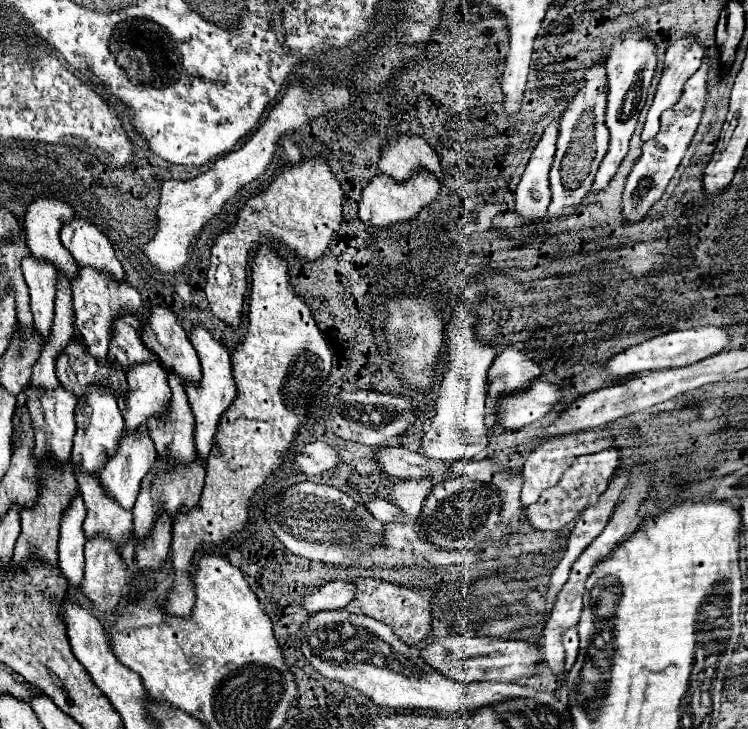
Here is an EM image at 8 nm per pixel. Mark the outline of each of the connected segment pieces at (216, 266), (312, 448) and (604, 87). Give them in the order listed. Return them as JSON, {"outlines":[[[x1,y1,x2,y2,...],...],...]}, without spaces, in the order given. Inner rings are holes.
{"outlines":[[[324,157,300,159,300,163,294,163,290,169,282,169,260,195,246,201,236,215,236,223,220,233,212,245,206,285,212,313,232,327,240,325,240,311,246,293,246,259,250,249,258,247,264,237,284,241,298,257,310,261,320,257,342,223,342,201,344,193,340,183]],[[322,441,306,443,294,455,296,469,302,471,302,473,306,473,306,475,320,475,322,471,334,469,336,463,338,463,336,451,330,445,322,443]],[[600,57,592,67,584,73,584,87,576,91,568,109,560,119,560,135,558,149,554,157,554,165,550,171,550,189,552,203,548,207,548,215,556,217,562,213,572,213,574,207,586,197,592,189,594,175,608,151,610,131,606,127,606,97,608,97,608,77,606,77,606,57]]]}

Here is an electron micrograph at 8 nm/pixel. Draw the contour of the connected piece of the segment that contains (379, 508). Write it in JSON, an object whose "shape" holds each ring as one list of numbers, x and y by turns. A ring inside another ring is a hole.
{"shape":[[370,499,368,503,364,503,364,507,370,511,370,515,382,523,390,523,390,521,400,521,400,509,394,505,388,505,386,499]]}

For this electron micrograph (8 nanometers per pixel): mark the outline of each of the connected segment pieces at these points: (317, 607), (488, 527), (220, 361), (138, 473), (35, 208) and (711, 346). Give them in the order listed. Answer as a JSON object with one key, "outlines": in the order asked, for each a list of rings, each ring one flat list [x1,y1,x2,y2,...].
{"outlines":[[[330,581,326,583,318,593,308,595,302,601,302,607,308,613,316,613,322,609,342,609,354,599,356,595,356,585,350,581]],[[452,477,436,483,424,499,418,527,424,539,440,549,464,551,478,547,498,525,502,511,502,495,488,483,470,477]],[[194,327,188,333,198,357,200,357,200,369,202,369,202,377,200,383,188,383,184,381,188,399,192,403,192,413,196,417,196,451,202,455,202,459,208,459,208,453,214,445,214,435,216,435,216,427,220,421,220,415,230,407,230,403,236,397,236,385,234,385,234,377,232,377,232,363,230,363,230,353,224,347,222,341,214,339,214,335,204,329,204,327]],[[140,427,134,433,124,433,120,439,118,451,104,463,100,471,100,483,108,491,108,495,112,495,124,509,132,509,136,503,138,491,140,491,140,483,146,471,150,471,154,459,156,459,156,449,154,449,154,443,146,427]],[[40,195,38,199,34,199,28,209,26,209,26,215,24,215,24,229,26,229,26,237,28,237,28,249,32,255,36,255,38,259,46,259,46,261,52,261,56,263,56,269,58,271,64,271,70,279,76,277,76,271,78,271,78,265,76,261,72,259,72,255,68,253,66,247,62,247,60,243,60,229,66,221,70,221,74,217,74,211,68,203,56,199,56,197,50,197,50,195]],[[704,325,704,327,692,327,692,329,684,329,684,331,672,331,660,337,654,337,638,347,632,347,616,357,612,357,606,363,606,369,618,377,634,377,642,371,658,371,658,369,672,369,672,367,684,367,684,365,692,365,698,363,710,355,716,355,720,351,724,351,730,343,730,333,724,327,718,325]]]}

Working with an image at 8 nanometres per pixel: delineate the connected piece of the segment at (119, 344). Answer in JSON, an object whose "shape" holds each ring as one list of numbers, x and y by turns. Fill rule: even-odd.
{"shape":[[126,313,126,315,120,315,116,323,112,323,108,359,118,361,122,367,156,359,156,355,152,355,152,351,140,339,140,321,136,315]]}

